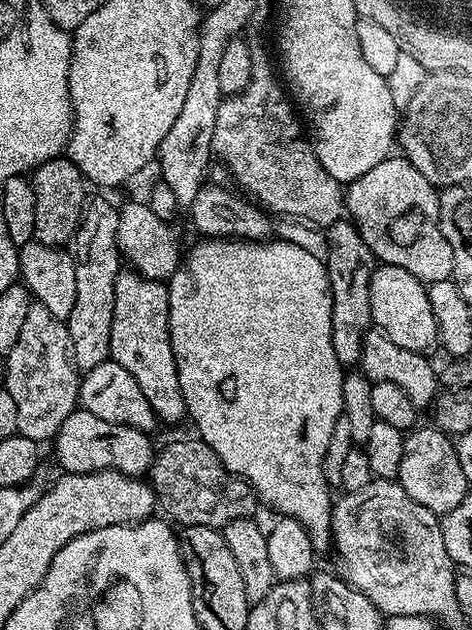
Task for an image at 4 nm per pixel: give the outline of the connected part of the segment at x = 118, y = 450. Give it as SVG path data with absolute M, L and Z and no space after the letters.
M76 407L56 431L53 446L63 473L96 473L102 469L115 469L130 477L142 478L150 470L157 452L156 446L151 446L151 440L139 429L121 423L105 423L105 419L93 415L93 411Z

